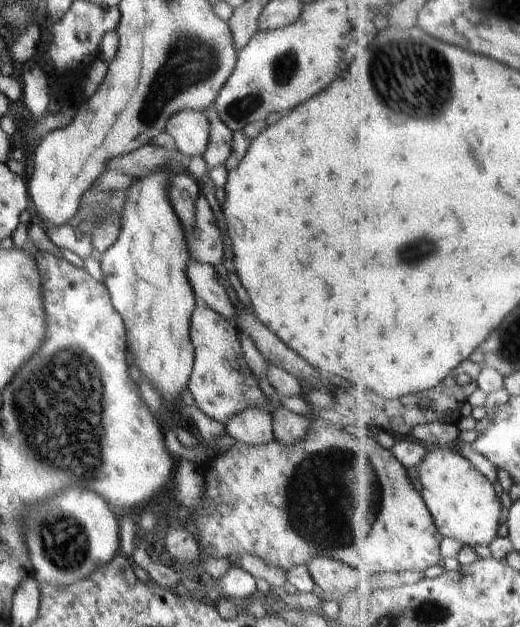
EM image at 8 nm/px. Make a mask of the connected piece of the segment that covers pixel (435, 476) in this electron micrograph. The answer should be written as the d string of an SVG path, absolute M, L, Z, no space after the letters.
M432 446L421 464L419 480L423 485L422 496L445 538L455 538L468 546L490 546L499 538L502 501L492 481L480 473L455 446Z

